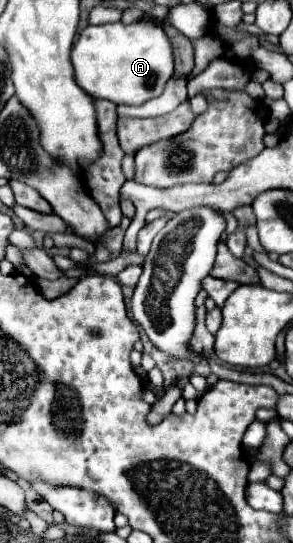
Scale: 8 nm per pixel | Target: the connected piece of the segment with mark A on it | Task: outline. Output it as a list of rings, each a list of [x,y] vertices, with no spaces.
[[[115,22],[87,26],[71,50],[71,64],[75,82],[89,96],[113,104],[143,104],[157,98],[163,92],[165,82],[171,78],[173,50],[161,26],[153,26],[151,22],[133,22],[125,26]]]

